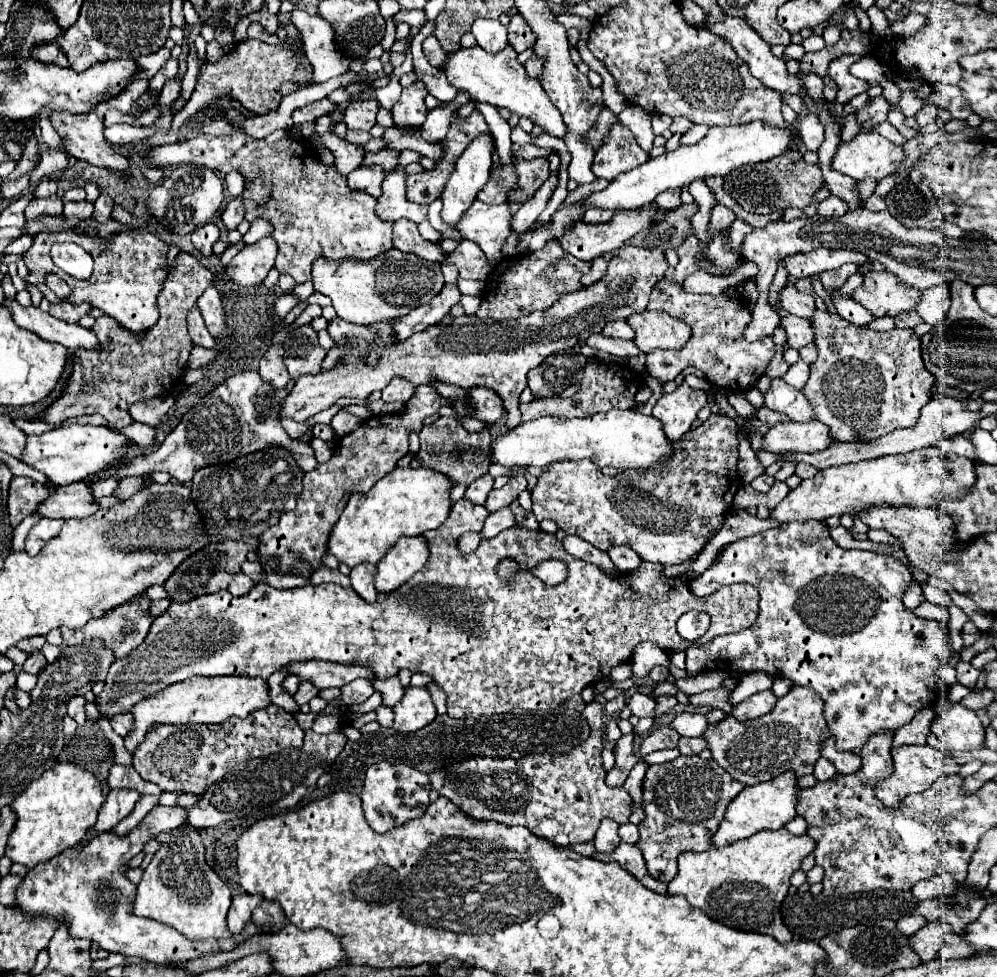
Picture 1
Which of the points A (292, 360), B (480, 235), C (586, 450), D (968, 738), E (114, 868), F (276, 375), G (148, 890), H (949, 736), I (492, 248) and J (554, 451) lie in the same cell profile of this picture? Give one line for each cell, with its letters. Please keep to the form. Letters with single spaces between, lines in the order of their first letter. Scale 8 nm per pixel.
A
B I
C J
D H
E
F
G

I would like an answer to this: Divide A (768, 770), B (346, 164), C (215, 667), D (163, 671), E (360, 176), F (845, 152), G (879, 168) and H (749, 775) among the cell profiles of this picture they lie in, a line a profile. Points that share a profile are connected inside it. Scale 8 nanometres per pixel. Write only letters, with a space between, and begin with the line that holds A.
A H
B
C D
E
F G

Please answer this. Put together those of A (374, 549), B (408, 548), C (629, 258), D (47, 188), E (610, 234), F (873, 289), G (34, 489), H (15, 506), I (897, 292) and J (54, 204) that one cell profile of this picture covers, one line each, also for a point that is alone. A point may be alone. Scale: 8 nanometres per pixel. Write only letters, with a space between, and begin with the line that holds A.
A
B
C
D
E
F I
G H
J

